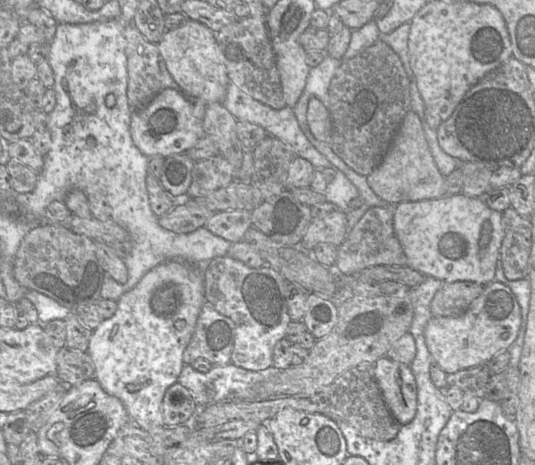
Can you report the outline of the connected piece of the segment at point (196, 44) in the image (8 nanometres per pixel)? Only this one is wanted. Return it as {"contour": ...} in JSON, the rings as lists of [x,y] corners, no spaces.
{"contour":[[[187,19],[180,26],[165,31],[158,43],[158,49],[168,71],[185,93],[202,99],[206,104],[222,104],[230,80],[215,33],[210,28],[198,21]]]}

